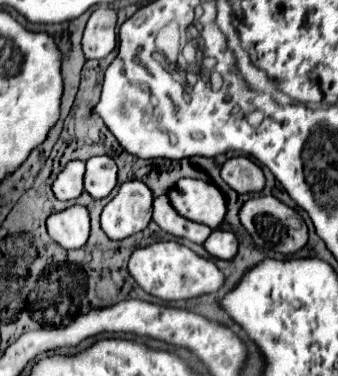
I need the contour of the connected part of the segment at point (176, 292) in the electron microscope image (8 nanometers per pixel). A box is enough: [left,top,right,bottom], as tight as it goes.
[128,242,224,302]

